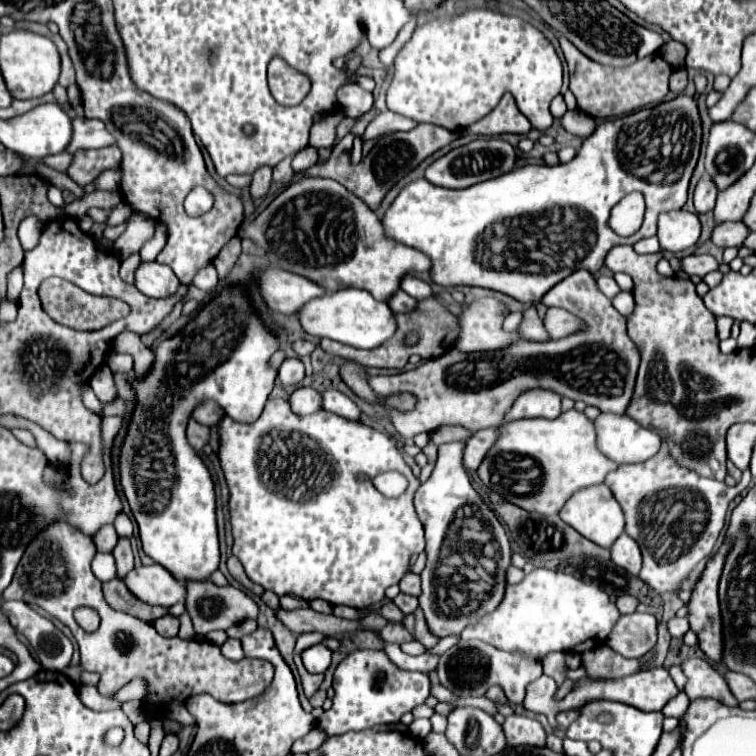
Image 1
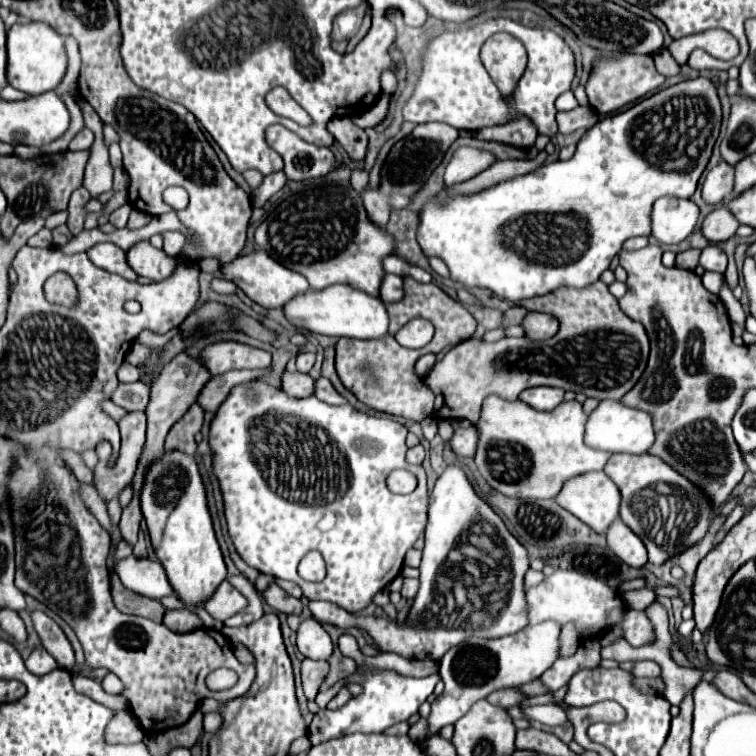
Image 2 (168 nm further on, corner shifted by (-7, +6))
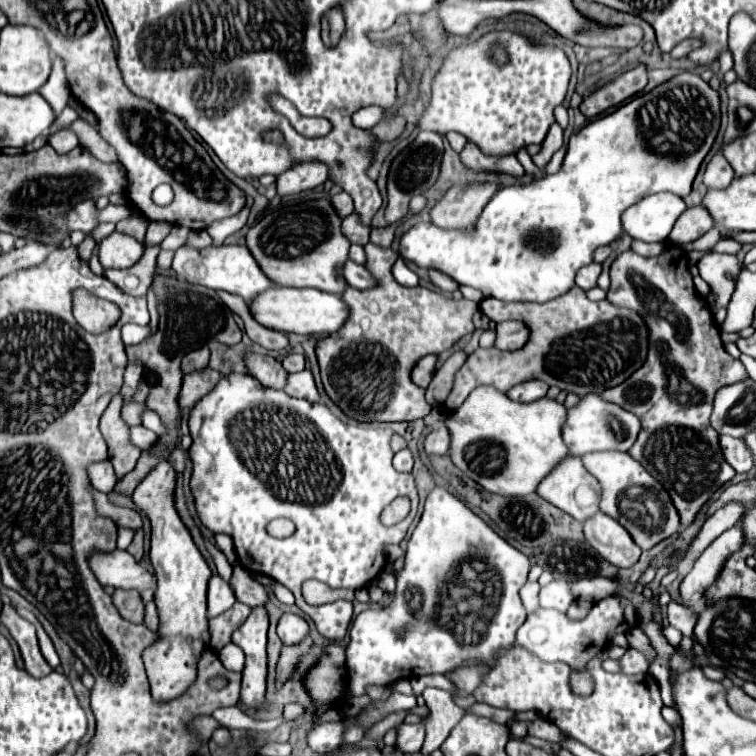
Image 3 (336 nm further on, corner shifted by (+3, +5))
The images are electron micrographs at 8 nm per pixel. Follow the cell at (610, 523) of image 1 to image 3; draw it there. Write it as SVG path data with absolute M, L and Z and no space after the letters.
M570 457L570 461L562 461L542 485L538 485L538 495L572 515L580 523L594 517L600 507L602 489L598 479L594 479L578 457Z

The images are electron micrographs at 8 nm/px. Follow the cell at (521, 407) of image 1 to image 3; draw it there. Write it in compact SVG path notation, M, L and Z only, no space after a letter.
M526 381L522 385L516 385L514 389L510 389L506 395L512 401L520 401L520 403L532 403L538 401L542 397L546 397L548 385L544 381Z

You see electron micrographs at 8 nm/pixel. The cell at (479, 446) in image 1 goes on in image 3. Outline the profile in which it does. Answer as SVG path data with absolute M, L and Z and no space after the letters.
M438 425L424 441L428 455L446 455L450 451L450 431L446 425Z

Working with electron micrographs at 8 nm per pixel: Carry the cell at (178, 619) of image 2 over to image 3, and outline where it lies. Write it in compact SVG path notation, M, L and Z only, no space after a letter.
M154 601L146 603L146 617L144 617L144 625L152 631L158 631L160 627L160 617L158 617L158 609L154 605Z

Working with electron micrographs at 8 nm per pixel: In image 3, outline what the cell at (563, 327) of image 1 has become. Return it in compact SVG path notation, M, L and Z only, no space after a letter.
M504 321L496 325L498 337L494 347L504 349L504 351L514 351L520 349L522 345L526 345L528 337L530 337L530 329L524 321Z

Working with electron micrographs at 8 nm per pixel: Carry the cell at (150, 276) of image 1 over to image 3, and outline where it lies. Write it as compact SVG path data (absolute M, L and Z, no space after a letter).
M114 231L100 241L100 263L104 269L128 269L136 265L144 255L144 245L130 235Z

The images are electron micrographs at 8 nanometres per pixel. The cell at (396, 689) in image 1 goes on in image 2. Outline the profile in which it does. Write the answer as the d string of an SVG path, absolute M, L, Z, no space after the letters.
M368 672L364 674L364 678L366 678L366 682L362 684L364 692L360 696L354 696L340 710L334 712L320 710L314 714L314 720L308 726L308 738L313 746L354 732L366 732L366 734L384 732L392 724L408 720L412 714L418 712L420 704L426 702L428 696L434 692L436 682L440 680L438 672L426 678L406 678L398 676L396 672Z

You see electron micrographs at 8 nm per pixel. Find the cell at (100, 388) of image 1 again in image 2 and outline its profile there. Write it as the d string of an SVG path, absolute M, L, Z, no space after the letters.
M142 382L134 384L120 384L116 392L112 394L112 402L122 406L128 412L146 412L146 406L150 402L150 386Z

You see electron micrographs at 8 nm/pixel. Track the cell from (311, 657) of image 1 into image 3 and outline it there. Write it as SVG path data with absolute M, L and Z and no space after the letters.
M284 613L278 623L278 637L284 645L298 645L308 635L308 623L304 617L294 613Z

